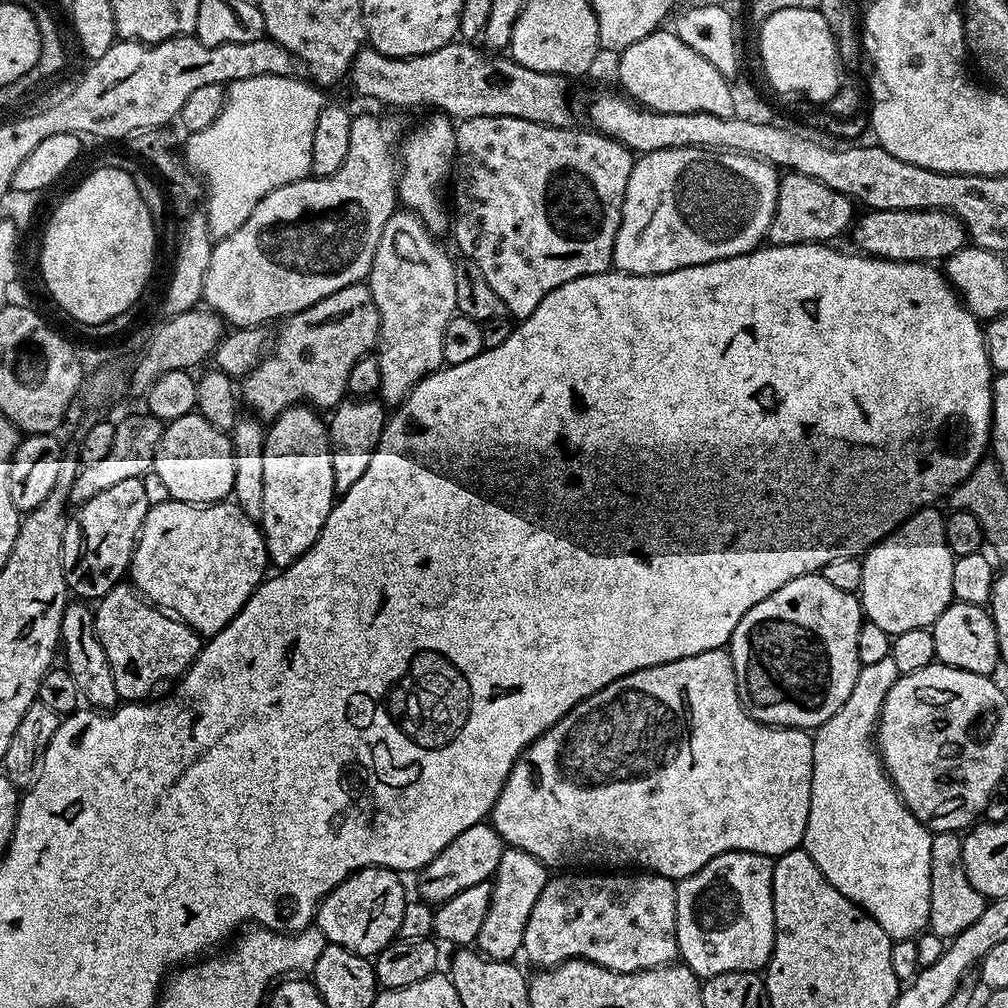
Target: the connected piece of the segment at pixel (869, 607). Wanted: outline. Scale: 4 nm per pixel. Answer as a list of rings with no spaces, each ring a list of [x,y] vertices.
[[[929,506],[913,512],[860,560],[860,607],[867,623],[886,630],[888,636],[906,634],[906,630],[931,629],[933,622],[954,603],[953,575],[957,557],[946,542],[945,513],[936,508],[939,507]]]

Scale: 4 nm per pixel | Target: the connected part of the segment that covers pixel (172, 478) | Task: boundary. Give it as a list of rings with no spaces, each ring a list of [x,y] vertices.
[[[198,414],[171,421],[156,451],[154,470],[171,499],[203,505],[227,501],[234,486],[234,454],[229,433],[219,432]]]

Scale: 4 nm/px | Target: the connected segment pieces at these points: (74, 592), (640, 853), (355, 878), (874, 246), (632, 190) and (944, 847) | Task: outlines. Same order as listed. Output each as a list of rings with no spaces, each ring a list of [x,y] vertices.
[[[125,478],[114,486],[109,486],[94,498],[79,505],[67,517],[62,538],[62,570],[68,583],[69,593],[73,597],[81,596],[84,600],[99,602],[100,599],[125,579],[132,563],[132,555],[136,549],[136,538],[140,535],[140,527],[149,510],[149,502],[146,498],[146,486],[141,478]]]
[[[715,648],[690,658],[678,658],[669,664],[626,674],[622,679],[610,682],[610,686],[598,690],[595,696],[588,697],[579,707],[568,711],[516,759],[502,786],[500,797],[494,802],[490,823],[507,847],[534,854],[534,858],[541,860],[549,870],[643,870],[679,882],[702,870],[702,866],[723,852],[757,852],[775,858],[801,847],[806,818],[810,814],[811,781],[812,736],[798,728],[761,724],[750,716],[740,699],[732,657],[724,648]]]
[[[391,868],[358,870],[320,902],[315,927],[320,929],[327,943],[342,946],[359,956],[375,958],[400,934],[402,912],[409,901],[409,897],[404,896],[404,884],[400,880],[403,880],[401,873]]]
[[[943,208],[928,209],[898,209],[898,210],[868,210],[865,216],[855,221],[850,237],[857,253],[865,256],[877,256],[883,260],[919,260],[921,262],[944,262],[958,250],[969,243],[967,230],[963,222],[952,212]]]
[[[667,148],[643,153],[633,163],[626,186],[620,229],[614,242],[615,271],[626,274],[666,274],[686,266],[725,260],[751,252],[767,237],[774,218],[781,173],[773,165],[745,152],[715,148]]]
[[[937,832],[933,835],[930,846],[930,918],[928,928],[935,936],[951,938],[966,926],[982,918],[986,897],[978,894],[966,878],[962,866],[962,836],[960,832]]]

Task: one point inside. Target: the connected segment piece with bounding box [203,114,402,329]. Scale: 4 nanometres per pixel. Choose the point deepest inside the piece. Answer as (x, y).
(308, 239)

